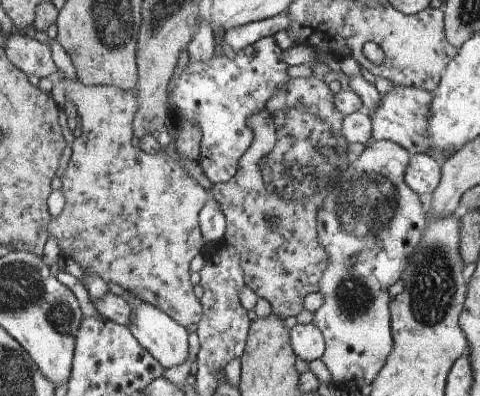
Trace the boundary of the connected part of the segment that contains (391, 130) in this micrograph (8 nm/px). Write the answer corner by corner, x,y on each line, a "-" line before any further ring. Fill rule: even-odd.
394,86
391,92
387,92
383,99
380,100
379,107
374,114
369,113
372,117
373,139
391,140
407,148
409,155
412,154
429,154
439,163
445,161
443,150
436,150
428,144
428,118
433,94
427,90
407,87

